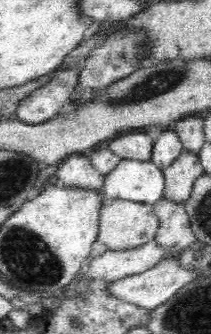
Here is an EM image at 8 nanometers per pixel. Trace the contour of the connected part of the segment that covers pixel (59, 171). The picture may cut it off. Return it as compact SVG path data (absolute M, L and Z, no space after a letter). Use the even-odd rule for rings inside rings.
M82 154L69 156L54 171L58 183L63 186L92 188L103 192L105 175L92 165L89 157Z

